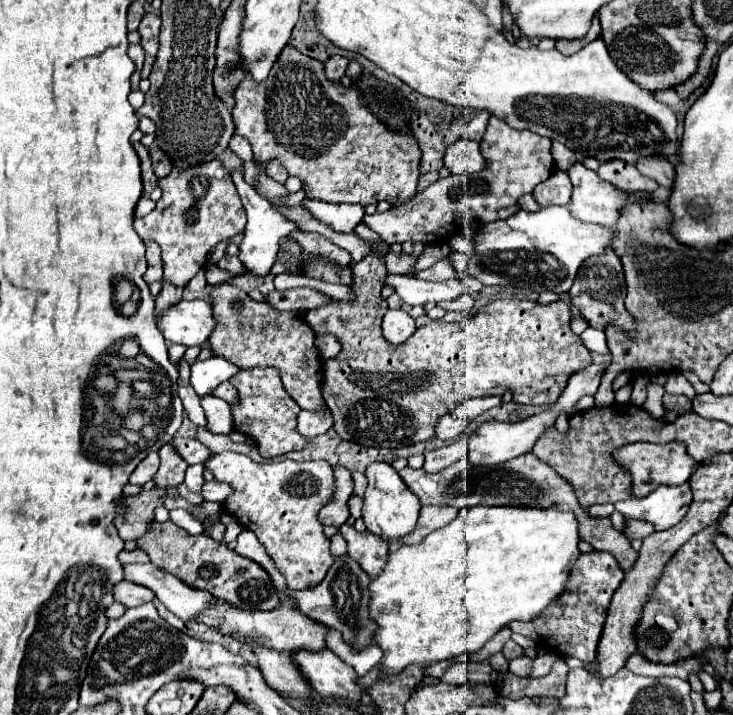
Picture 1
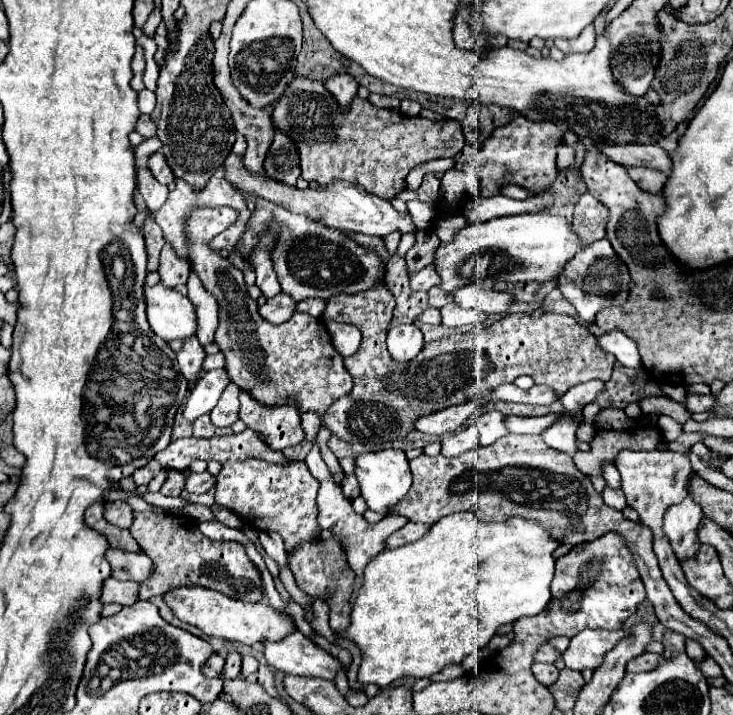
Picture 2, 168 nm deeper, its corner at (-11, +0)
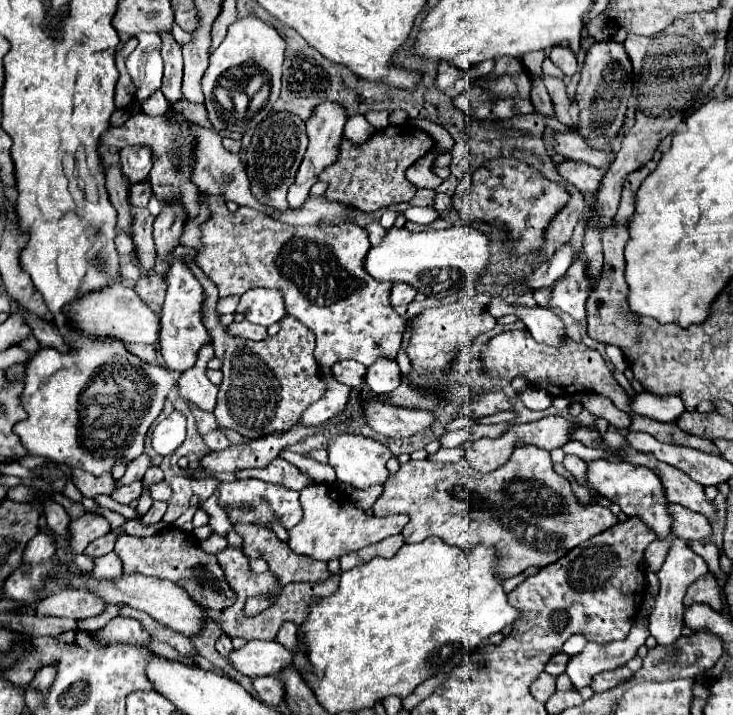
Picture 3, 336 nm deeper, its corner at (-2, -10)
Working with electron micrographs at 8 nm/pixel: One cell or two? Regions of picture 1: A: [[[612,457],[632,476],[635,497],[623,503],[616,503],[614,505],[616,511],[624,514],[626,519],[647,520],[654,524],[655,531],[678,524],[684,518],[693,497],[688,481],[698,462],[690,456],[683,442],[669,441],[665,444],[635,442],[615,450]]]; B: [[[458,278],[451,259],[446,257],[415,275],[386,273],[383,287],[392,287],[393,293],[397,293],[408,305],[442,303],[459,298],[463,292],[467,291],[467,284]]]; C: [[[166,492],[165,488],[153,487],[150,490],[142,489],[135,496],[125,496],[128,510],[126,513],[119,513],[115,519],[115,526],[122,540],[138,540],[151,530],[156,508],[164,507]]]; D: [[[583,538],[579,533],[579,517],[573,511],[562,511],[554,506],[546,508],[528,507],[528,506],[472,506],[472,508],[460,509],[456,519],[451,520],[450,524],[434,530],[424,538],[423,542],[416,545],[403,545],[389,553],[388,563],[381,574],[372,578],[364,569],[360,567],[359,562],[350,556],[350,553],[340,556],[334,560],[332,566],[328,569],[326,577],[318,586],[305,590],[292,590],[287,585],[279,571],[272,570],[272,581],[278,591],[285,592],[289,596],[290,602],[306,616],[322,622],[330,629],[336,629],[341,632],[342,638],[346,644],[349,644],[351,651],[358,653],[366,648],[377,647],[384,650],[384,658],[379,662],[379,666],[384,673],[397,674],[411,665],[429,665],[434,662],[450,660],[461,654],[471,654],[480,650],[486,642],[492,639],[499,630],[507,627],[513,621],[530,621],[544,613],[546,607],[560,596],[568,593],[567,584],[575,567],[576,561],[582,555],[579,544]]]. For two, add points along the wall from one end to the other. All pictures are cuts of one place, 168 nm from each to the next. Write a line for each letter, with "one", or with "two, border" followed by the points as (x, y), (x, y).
A: two, border (687, 482), (675, 485), (662, 483), (643, 497), (635, 499)
B: two, border (414, 276), (432, 281), (457, 279)
C: one
D: two, border (373, 579), (368, 586), (371, 591), (370, 617), (376, 625), (375, 644)

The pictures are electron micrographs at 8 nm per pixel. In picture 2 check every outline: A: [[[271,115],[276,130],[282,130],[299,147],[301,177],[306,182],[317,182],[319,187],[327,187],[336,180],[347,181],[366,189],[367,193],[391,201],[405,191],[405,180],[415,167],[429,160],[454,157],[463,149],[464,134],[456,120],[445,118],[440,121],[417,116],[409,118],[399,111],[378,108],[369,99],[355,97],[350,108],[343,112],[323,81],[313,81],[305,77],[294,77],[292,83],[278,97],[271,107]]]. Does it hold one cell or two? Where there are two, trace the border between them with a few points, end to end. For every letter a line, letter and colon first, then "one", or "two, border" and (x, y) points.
A: one

